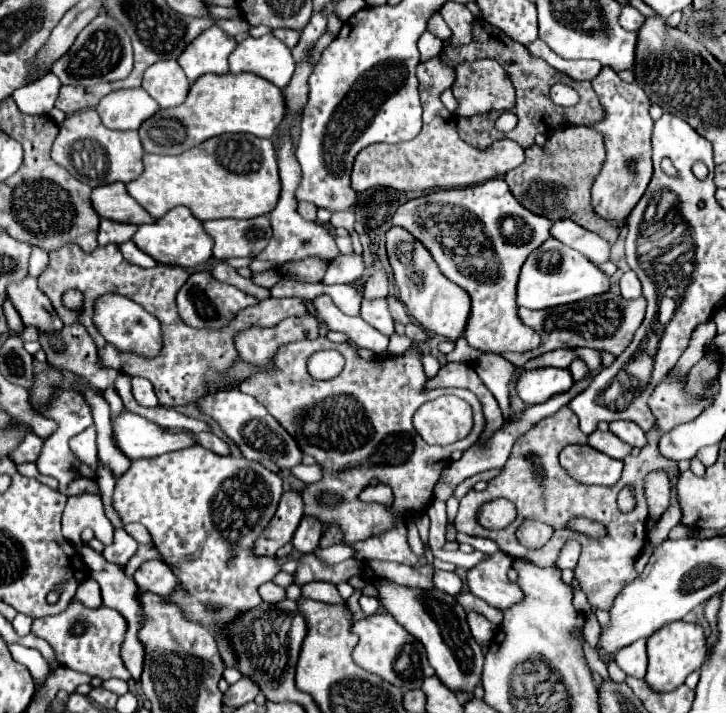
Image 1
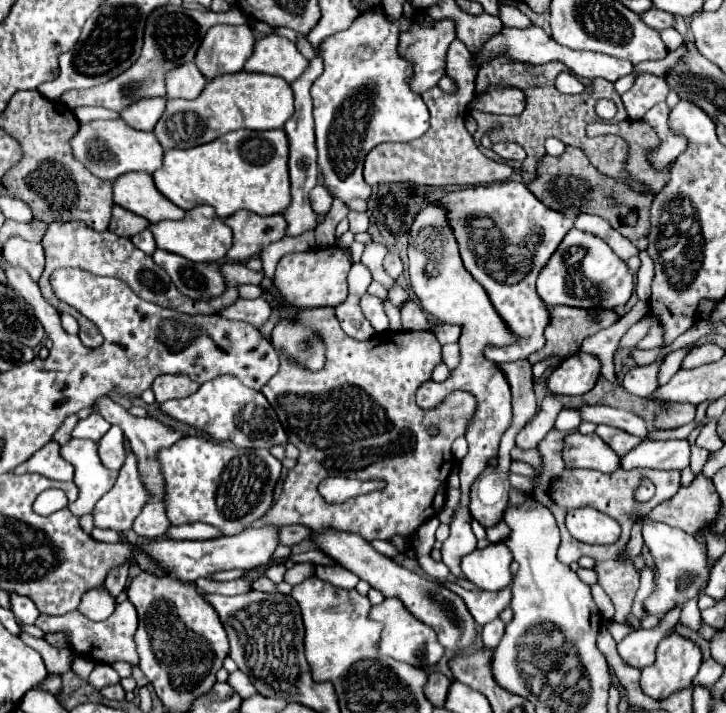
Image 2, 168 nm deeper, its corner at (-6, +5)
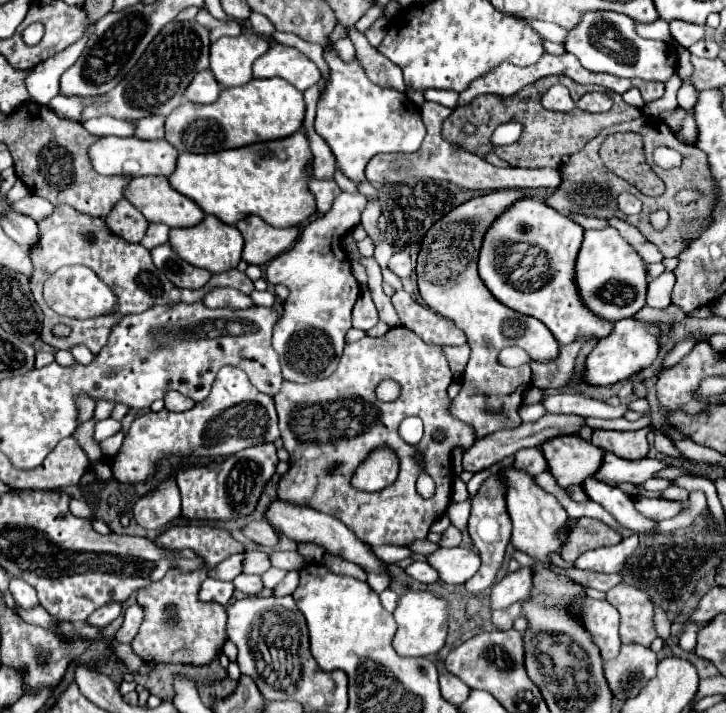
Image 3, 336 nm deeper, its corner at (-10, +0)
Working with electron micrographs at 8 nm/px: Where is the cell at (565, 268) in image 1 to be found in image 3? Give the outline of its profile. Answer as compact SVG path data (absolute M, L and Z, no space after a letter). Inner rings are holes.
M614 228L584 230L584 240L576 256L574 284L584 306L602 320L622 320L634 316L646 304L646 268L634 248Z

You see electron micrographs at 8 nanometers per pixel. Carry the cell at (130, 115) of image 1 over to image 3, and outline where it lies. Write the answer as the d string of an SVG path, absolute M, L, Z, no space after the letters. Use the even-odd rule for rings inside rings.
M148 116L136 122L136 136L142 140L164 138L164 116Z

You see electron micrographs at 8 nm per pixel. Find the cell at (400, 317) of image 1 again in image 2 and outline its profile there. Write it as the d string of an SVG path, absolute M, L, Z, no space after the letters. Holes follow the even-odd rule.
M358 233L358 235L360 235L358 241L362 241L362 243L366 245L366 247L364 247L364 255L362 255L364 265L372 271L374 281L380 281L386 289L390 289L392 283L394 283L394 279L392 279L388 273L384 273L384 269L382 269L382 261L384 261L388 249L386 249L384 245L378 245L378 243L372 239L370 233Z

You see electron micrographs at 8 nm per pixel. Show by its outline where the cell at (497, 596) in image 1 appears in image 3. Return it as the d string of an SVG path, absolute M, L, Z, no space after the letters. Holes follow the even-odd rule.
M462 546L440 548L428 556L428 562L440 572L440 580L446 584L464 584L480 570L480 556Z

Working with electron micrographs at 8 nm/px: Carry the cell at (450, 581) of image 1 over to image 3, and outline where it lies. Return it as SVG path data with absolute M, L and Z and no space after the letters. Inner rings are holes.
M414 562L414 564L410 564L410 566L406 568L406 572L408 572L412 578L416 578L416 580L420 580L420 582L426 582L426 584L440 580L438 570L434 570L428 562Z

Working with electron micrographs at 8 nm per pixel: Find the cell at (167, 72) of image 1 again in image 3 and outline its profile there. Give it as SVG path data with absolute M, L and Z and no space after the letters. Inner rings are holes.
M202 70L194 76L194 80L190 82L190 86L186 88L186 100L194 102L194 104L210 104L218 98L222 86L218 86L216 78L208 72L208 70Z

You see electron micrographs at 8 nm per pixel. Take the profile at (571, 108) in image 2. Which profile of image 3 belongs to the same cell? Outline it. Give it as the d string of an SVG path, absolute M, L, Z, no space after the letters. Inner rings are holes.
M546 76L546 78L540 78L538 82L530 84L530 86L524 86L520 92L516 92L514 96L494 96L494 94L484 94L484 96L478 96L474 98L468 106L464 108L454 108L454 112L450 114L450 118L444 122L444 128L442 128L442 136L452 142L452 144L458 144L478 156L484 156L486 152L496 152L502 160L506 160L512 168L560 168L560 160L562 156L570 156L570 154L576 154L578 150L582 150L582 146L594 138L602 128L606 126L612 126L612 124L620 124L620 122L628 122L628 120L634 120L638 118L642 112L634 106L628 106L616 92L608 92L614 100L612 108L608 112L602 112L602 114L586 114L582 112L580 108L574 108L570 112L552 112L552 110L546 110L542 108L540 104L540 96L554 84L564 84L568 90L570 90L570 96L574 102L580 100L580 96L588 90L594 90L592 86L582 86L582 84L576 84L574 80L566 78L566 76ZM504 122L520 122L524 126L522 130L522 136L516 144L510 144L510 146L498 146L494 148L490 144L490 134L496 126L504 124ZM464 124L474 124L476 126L476 132L470 136L470 134L464 134L462 132L462 126Z

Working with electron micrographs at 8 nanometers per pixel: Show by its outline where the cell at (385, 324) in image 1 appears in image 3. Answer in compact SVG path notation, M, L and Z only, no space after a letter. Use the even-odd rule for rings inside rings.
M364 288L354 304L354 310L352 310L352 326L360 328L360 330L370 330L378 322L380 322L378 310L370 298L370 292Z

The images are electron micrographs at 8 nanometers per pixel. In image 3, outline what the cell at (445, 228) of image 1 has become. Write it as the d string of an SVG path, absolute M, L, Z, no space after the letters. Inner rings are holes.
M520 198L508 206L486 230L478 274L486 288L504 306L540 320L560 344L576 338L604 338L612 326L590 314L574 290L574 254L582 244L584 228L534 198Z

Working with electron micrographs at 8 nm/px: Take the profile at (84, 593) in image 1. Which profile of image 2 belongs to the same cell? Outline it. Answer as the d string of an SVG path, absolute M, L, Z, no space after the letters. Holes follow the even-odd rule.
M98 587L82 597L78 609L92 621L104 621L114 611L114 597L104 587Z

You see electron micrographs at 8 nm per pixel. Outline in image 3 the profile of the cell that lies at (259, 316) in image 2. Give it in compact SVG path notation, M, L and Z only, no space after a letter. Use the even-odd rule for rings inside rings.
M216 288L208 292L208 296L204 298L204 304L208 308L230 308L230 310L248 310L256 306L250 296L234 288Z

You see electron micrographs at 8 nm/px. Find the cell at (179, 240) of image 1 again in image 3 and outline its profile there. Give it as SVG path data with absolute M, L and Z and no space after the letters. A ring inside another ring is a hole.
M206 216L200 224L192 228L170 228L170 238L168 238L172 250L192 266L210 270L212 274L236 268L240 262L240 252L242 252L242 234L236 226L228 226L216 216Z

